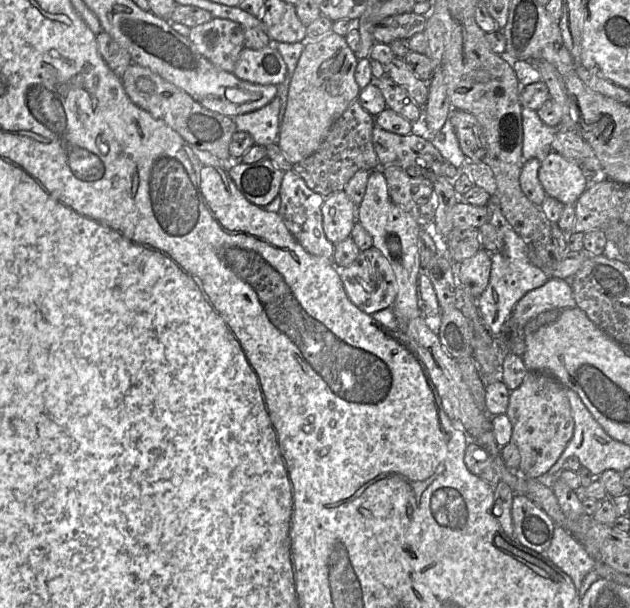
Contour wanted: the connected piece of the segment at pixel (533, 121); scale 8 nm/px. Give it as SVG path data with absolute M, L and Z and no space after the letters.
M522 108L523 163L532 158L543 159L551 152L551 144L560 127L545 125L539 118L537 111Z

